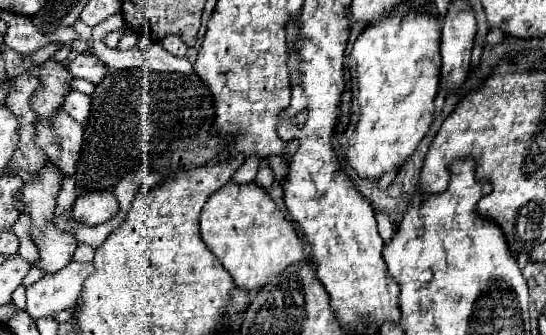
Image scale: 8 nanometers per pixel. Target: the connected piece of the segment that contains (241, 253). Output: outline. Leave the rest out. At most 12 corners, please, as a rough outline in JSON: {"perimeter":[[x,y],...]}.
{"perimeter":[[229,180],[201,236],[237,286],[303,262],[295,226],[255,182]]}

